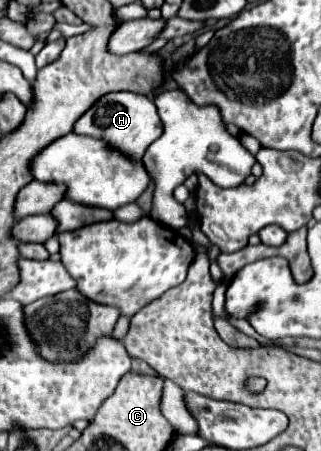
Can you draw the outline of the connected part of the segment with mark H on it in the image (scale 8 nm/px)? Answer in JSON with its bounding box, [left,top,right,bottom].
[73,91,163,159]

